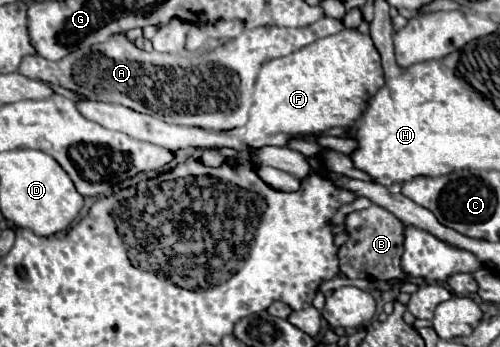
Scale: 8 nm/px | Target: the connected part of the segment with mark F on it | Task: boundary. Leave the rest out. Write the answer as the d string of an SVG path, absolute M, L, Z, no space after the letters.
M341 30L289 56L265 62L255 80L247 124L227 134L255 148L259 140L277 132L319 134L335 126L351 126L357 120L357 100L367 104L367 96L375 96L381 84L385 84L381 82L381 58L371 38L357 30Z

